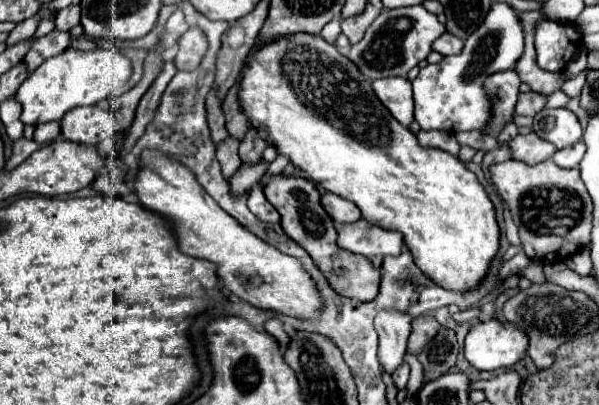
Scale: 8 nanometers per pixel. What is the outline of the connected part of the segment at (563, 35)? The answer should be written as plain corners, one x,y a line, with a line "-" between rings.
539,21
535,31
537,65
545,71
559,73
565,69
569,59
577,53
581,33
575,25
557,21

